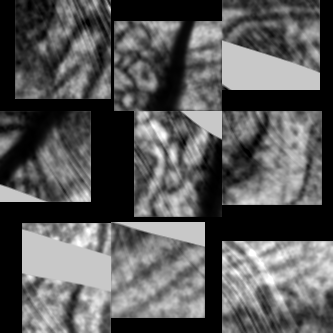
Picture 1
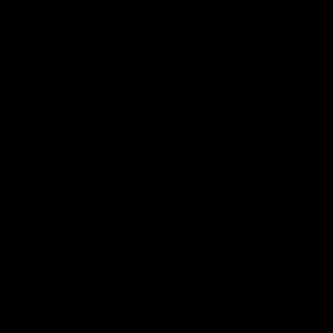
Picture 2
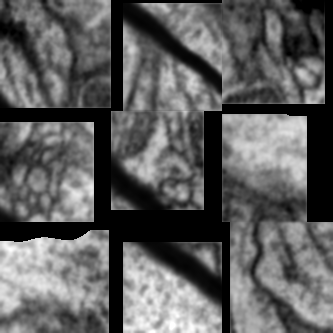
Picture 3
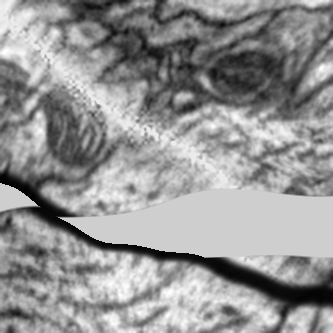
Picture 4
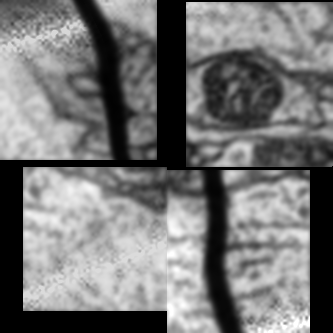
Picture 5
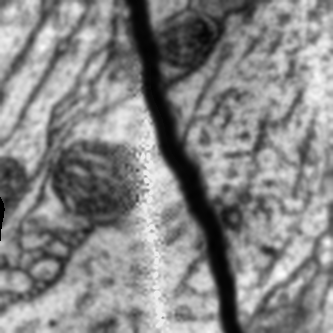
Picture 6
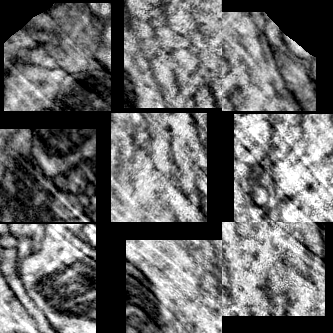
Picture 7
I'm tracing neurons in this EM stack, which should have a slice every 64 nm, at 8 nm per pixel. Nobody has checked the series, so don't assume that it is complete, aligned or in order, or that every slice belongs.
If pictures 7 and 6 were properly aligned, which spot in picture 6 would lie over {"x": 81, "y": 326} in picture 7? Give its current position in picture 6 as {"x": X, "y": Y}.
{"x": 55, "y": 202}

